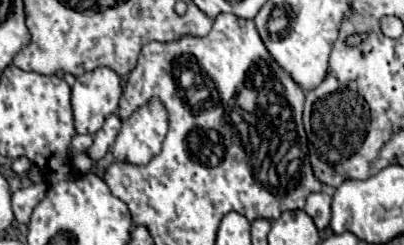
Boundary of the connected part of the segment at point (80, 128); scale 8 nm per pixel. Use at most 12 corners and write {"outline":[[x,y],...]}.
{"outline":[[109,67],[71,89],[77,133],[93,135],[117,111],[121,77]]}

